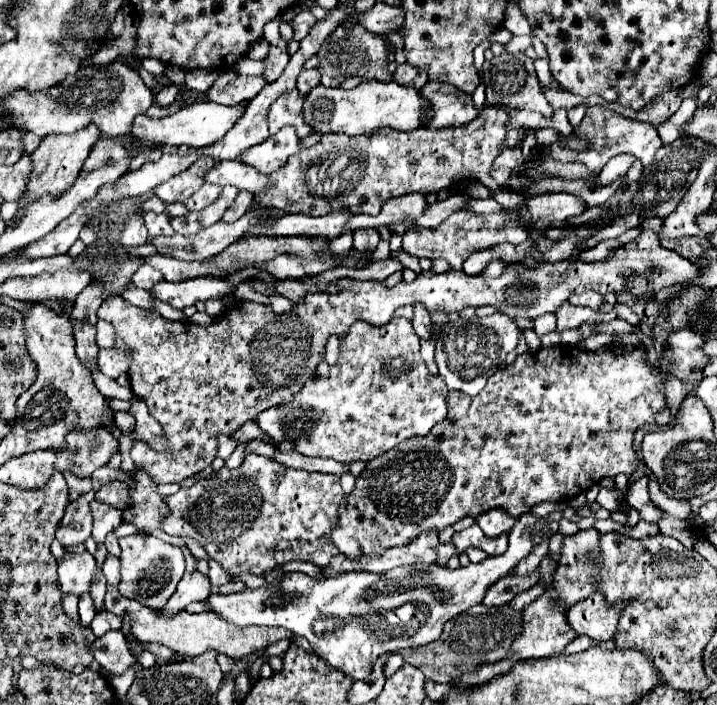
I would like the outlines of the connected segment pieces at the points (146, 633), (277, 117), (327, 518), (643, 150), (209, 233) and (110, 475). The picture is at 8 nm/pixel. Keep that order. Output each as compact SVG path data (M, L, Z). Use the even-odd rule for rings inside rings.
M106 556L106 562L102 566L102 572L108 580L108 592L106 592L106 610L112 614L122 616L124 612L130 614L132 618L132 634L142 640L142 642L156 642L162 646L172 648L178 654L184 656L200 656L206 650L214 650L218 654L226 654L234 660L244 660L260 650L266 650L268 646L280 642L280 640L294 640L294 634L285 628L262 628L262 626L236 626L232 622L228 622L226 618L220 618L220 614L216 612L202 612L202 614L192 614L182 610L180 614L176 614L174 618L160 618L158 610L140 606L138 602L132 602L128 598L124 598L118 592L118 584L120 584L120 560L116 556Z
M292 90L288 94L282 94L268 110L268 126L270 134L276 134L282 126L294 126L296 134L300 138L308 136L312 128L304 122L302 116L302 102L304 98L298 94L298 90Z
M248 454L238 468L230 470L224 466L192 488L180 488L176 494L166 496L166 504L170 514L162 520L162 530L170 536L194 538L230 576L262 576L290 560L310 560L320 566L328 566L338 554L330 536L336 528L338 510L344 506L344 492L340 488L340 478L332 474L294 470L278 464L272 458Z
M598 106L586 110L584 120L582 120L582 124L580 124L578 128L574 128L574 134L590 146L588 152L572 152L572 150L564 148L562 142L554 142L554 144L550 146L550 150L548 150L546 156L552 156L552 158L562 160L562 162L578 160L578 162L586 164L588 170L590 170L594 176L600 174L602 166L604 166L610 158L614 158L616 154L624 154L624 152L626 152L626 154L634 154L644 166L646 166L646 164L650 166L650 164L656 160L656 152L662 148L662 140L660 140L658 132L656 132L656 128L654 128L652 124L648 124L648 122L638 122L638 120L630 120L630 118L624 118L624 116L620 116L620 114L614 114L614 112L610 112L610 110L606 110L606 108L598 108Z
M254 208L254 210L246 212L234 224L216 222L214 226L208 226L192 236L180 236L180 234L156 236L156 238L148 238L148 242L154 244L158 254L162 254L162 256L172 256L178 260L188 260L188 262L206 260L210 256L220 254L232 242L242 238L244 232L248 230L248 226L256 226L256 222L262 222L262 220L264 220L262 210Z
M108 465L98 468L91 476L94 491L98 491L104 484L114 480L120 480L127 484L128 487L134 486L134 480L128 473L121 469L112 469Z

